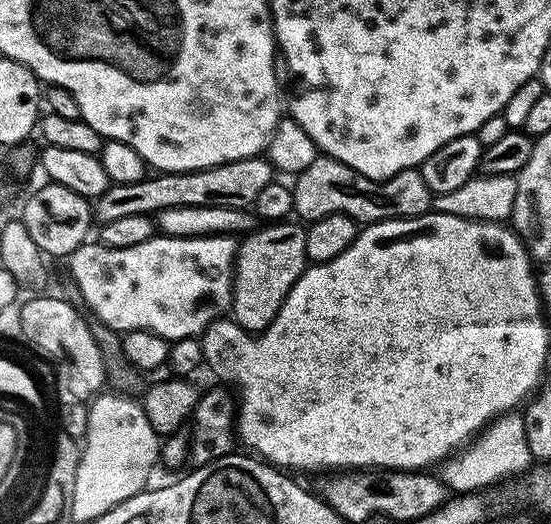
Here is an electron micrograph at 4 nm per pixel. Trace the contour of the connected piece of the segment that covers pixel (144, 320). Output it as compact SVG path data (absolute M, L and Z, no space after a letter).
M154 235L147 243L139 243L139 247L122 249L112 249L100 243L86 243L67 258L67 265L85 300L84 308L89 308L105 328L112 329L117 335L136 329L151 331L172 343L188 337L200 338L212 321L232 310L233 265L237 261L238 244L238 238L233 235L187 239Z

